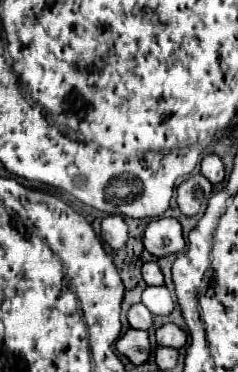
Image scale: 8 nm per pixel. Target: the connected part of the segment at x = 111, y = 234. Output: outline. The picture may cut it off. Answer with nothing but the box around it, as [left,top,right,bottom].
[102,215,128,249]

